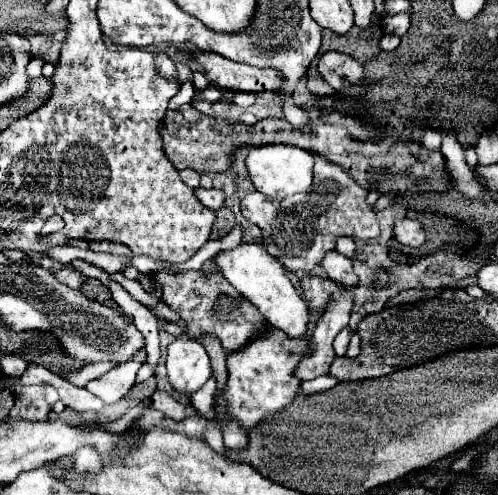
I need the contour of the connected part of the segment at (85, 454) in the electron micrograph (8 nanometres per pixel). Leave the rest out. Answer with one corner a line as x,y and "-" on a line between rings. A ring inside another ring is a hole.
82,448
72,458
62,460
58,466
72,468
72,462
74,462
74,468
78,472
86,472
86,474
90,474
90,470
98,472
98,468
100,468
100,456
94,452
94,448

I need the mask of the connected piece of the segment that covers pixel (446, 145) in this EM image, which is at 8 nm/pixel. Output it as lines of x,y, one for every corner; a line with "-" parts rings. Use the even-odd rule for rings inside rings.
444,136
442,154
446,156
446,166
450,176
455,180
456,188
468,196
477,196
482,187
474,180
474,172
464,158
464,150
456,136

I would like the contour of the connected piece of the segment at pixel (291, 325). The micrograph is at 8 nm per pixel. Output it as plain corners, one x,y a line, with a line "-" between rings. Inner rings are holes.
240,244
234,250
218,252
218,266
222,270
222,276
238,288
238,292
252,302
258,312
264,316
264,320
276,328
282,330
288,338
302,338
308,332
310,314
306,302
296,294
290,278
286,276
286,270
278,260
274,260
260,244

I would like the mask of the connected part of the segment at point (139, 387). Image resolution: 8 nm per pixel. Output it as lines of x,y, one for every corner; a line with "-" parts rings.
148,378
146,382
142,382
142,384
136,384
136,386
132,388
132,394
134,394
138,400
150,398
154,392
156,392
156,378

